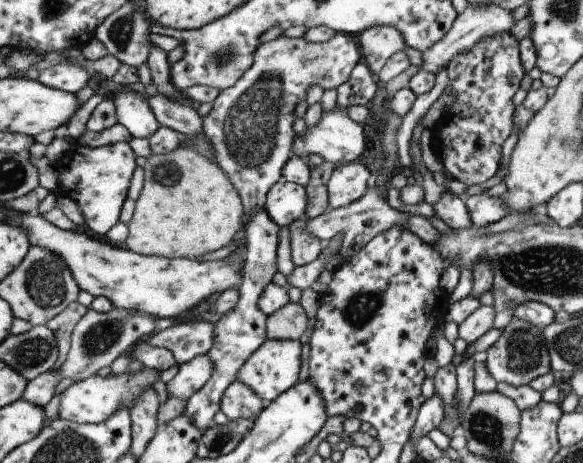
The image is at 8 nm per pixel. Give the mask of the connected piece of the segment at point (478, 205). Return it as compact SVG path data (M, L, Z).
M487 190L479 195L469 197L466 206L474 225L481 228L489 225L489 223L495 223L501 217L509 214L504 201L499 196L489 196Z

